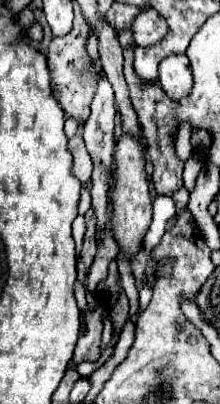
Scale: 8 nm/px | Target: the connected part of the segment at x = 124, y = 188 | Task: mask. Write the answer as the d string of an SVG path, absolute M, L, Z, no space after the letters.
M121 136L117 140L117 174L115 174L115 190L113 190L113 232L115 240L119 242L119 248L129 254L129 258L135 256L135 252L143 244L143 236L149 230L151 224L151 198L149 188L145 180L145 158L141 152L141 144L131 136Z

